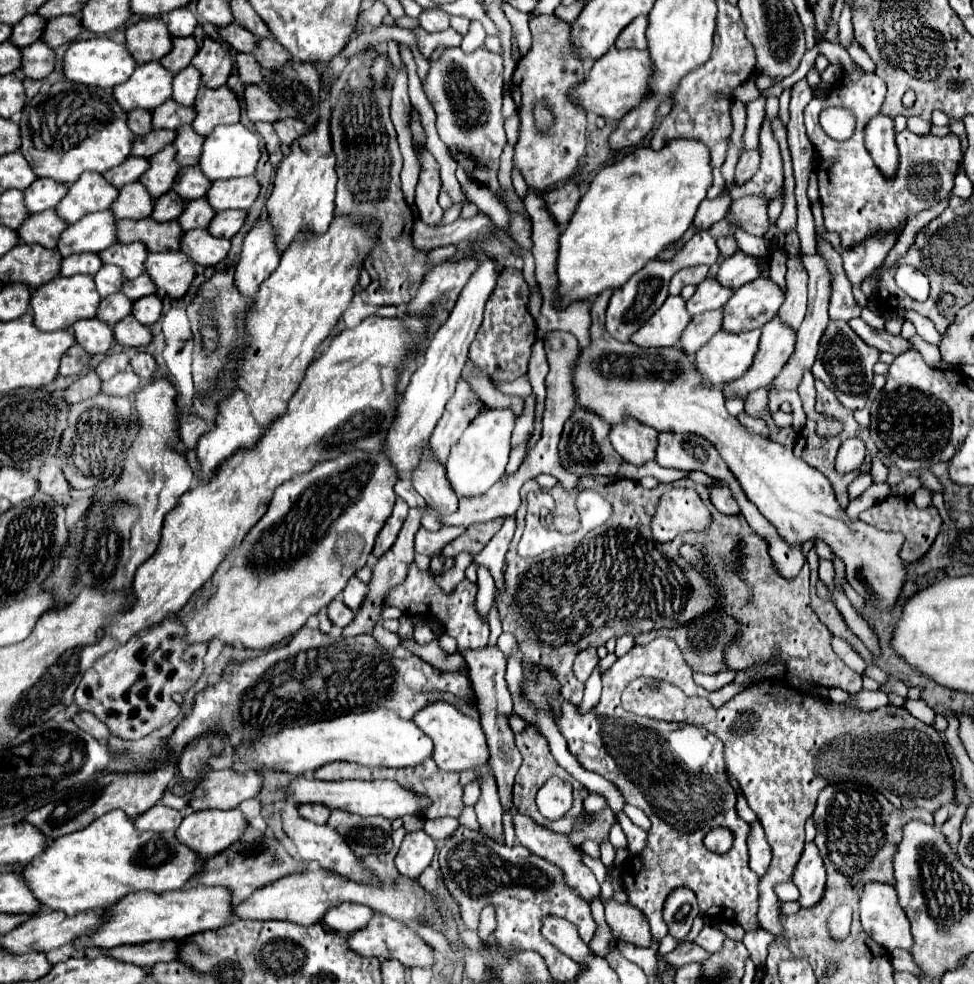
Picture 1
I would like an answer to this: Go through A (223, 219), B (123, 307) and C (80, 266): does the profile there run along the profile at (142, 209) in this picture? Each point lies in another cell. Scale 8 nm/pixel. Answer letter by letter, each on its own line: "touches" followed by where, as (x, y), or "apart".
A: apart
B: apart
C: apart

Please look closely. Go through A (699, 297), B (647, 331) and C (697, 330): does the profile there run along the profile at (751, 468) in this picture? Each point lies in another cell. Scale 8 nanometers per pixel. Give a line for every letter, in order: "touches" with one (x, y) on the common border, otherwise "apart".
A: apart
B: touches (653, 347)
C: touches (684, 350)

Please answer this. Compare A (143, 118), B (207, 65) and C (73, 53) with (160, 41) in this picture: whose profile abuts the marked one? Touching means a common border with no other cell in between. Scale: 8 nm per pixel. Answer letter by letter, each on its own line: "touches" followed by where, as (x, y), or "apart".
A: apart
B: apart
C: touches (130, 54)

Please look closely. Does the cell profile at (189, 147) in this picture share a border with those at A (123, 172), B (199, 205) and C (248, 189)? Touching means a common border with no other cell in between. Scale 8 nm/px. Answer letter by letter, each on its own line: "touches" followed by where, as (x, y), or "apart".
A: apart
B: apart
C: apart

